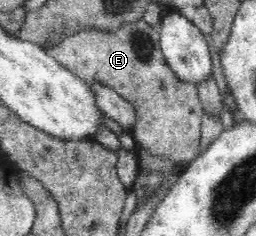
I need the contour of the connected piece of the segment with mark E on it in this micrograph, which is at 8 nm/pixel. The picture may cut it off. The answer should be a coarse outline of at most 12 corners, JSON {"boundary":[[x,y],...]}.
{"boundary":[[85,28],[46,53],[137,113],[153,156],[198,156],[198,85],[177,78],[159,30]]}

